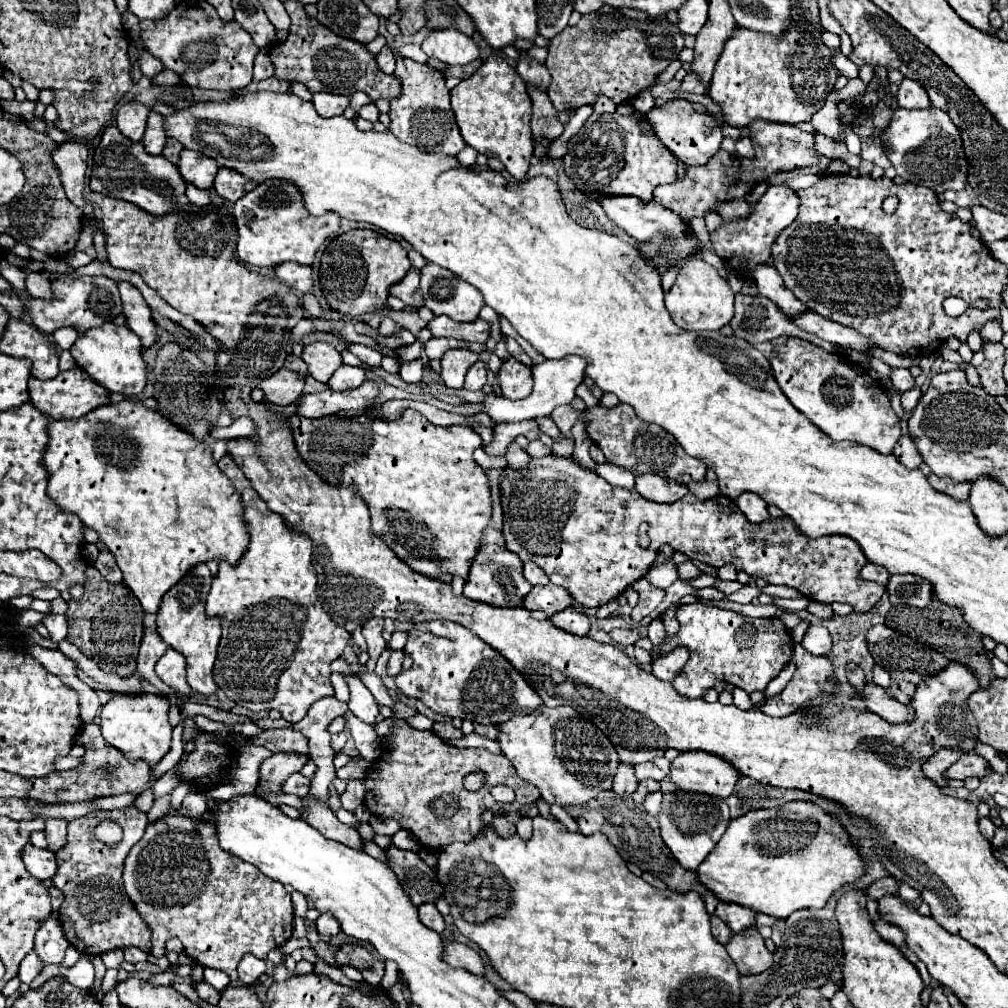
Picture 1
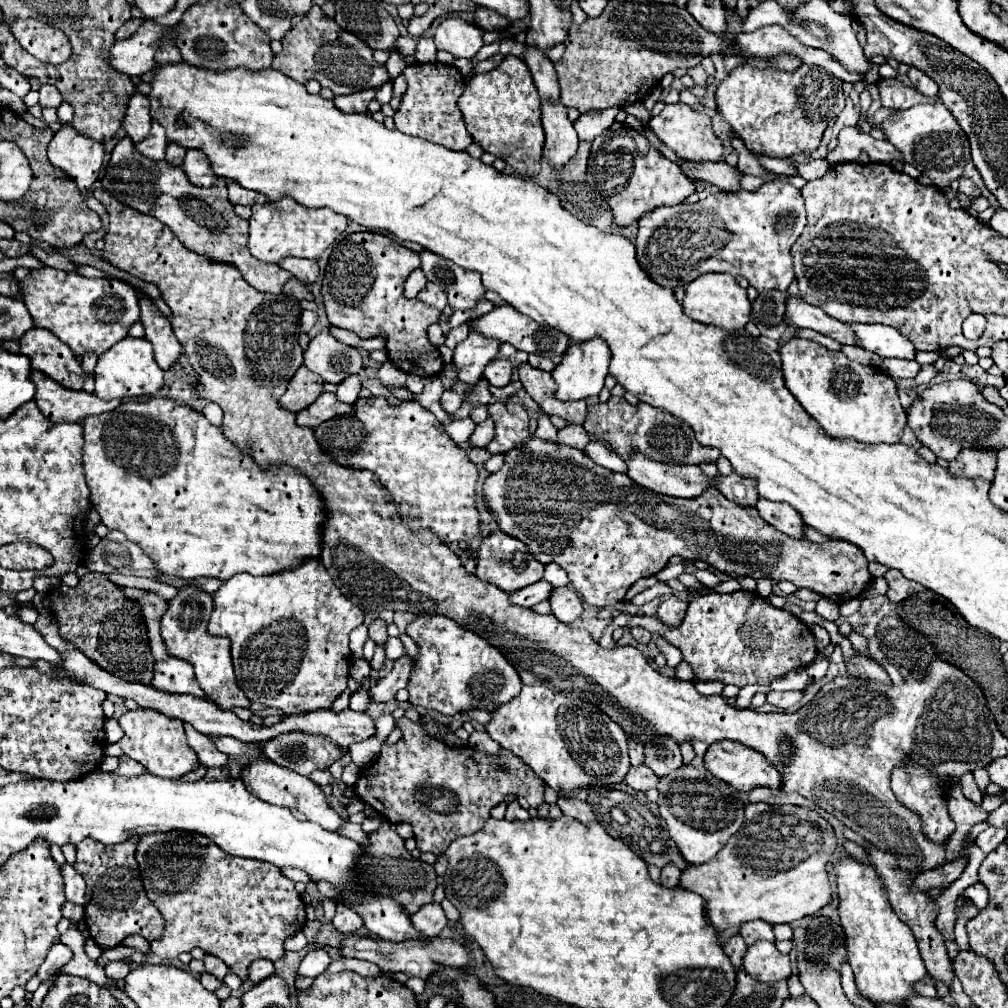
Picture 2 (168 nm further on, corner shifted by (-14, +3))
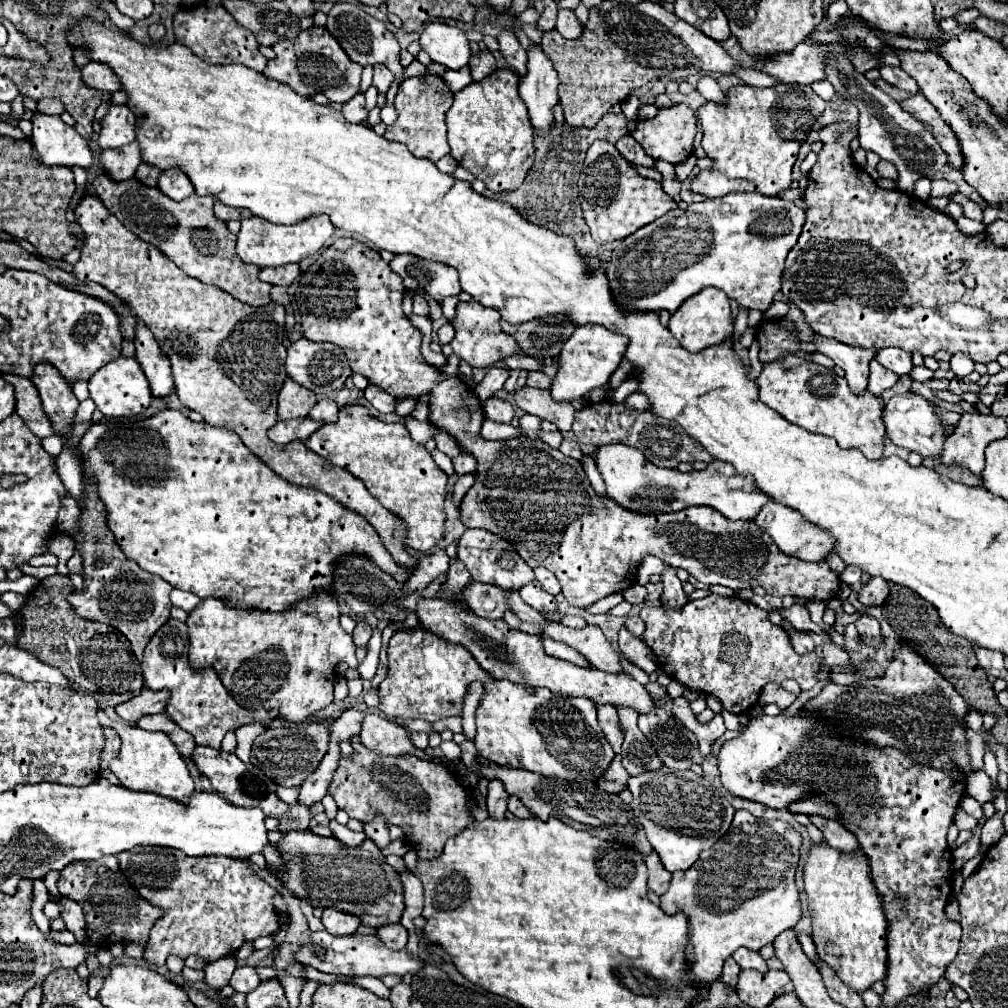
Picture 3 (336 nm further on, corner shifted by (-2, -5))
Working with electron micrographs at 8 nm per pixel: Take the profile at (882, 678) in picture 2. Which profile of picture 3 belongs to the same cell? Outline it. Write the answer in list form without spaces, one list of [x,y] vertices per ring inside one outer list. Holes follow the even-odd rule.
[[[824,642],[822,644],[822,658],[826,658],[826,666],[832,668],[832,666],[848,666],[850,660],[848,660],[848,652],[840,646],[836,646],[834,642]]]

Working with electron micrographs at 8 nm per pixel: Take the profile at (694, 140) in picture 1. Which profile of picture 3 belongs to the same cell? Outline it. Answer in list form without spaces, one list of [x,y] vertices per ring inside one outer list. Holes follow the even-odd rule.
[[[676,104],[676,106],[668,106],[668,108],[660,108],[658,114],[654,118],[648,120],[638,120],[636,122],[636,130],[630,132],[630,136],[646,150],[648,156],[652,156],[654,160],[664,160],[670,164],[680,164],[684,162],[688,156],[692,156],[694,148],[694,136],[698,130],[698,116],[694,110],[690,110],[688,104]]]

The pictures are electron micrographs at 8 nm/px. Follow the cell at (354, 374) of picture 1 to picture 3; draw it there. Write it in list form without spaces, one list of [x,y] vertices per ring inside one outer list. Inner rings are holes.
[[[324,398],[324,400],[320,400],[320,402],[312,408],[312,412],[308,414],[308,418],[312,418],[312,420],[322,420],[322,422],[334,422],[334,420],[338,418],[338,406],[336,406],[334,400]]]

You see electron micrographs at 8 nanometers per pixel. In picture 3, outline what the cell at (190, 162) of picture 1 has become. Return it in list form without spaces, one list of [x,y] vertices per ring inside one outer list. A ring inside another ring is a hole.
[[[176,168],[164,170],[160,174],[158,188],[160,188],[160,192],[164,192],[172,200],[184,200],[186,196],[190,196],[194,192],[188,176],[184,176],[184,172],[178,172]]]

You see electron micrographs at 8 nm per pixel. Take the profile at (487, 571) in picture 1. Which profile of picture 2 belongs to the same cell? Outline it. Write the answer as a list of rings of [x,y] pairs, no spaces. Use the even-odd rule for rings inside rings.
[[[494,532],[490,536],[486,536],[478,548],[478,564],[476,564],[476,576],[484,582],[492,582],[496,584],[500,590],[504,592],[516,592],[520,588],[526,588],[528,584],[536,584],[538,580],[542,580],[544,576],[544,566],[528,552],[528,548],[512,538],[512,536],[506,536],[504,532]],[[490,538],[490,540],[488,540]],[[492,538],[508,538],[508,540],[500,540],[498,546],[492,546]]]

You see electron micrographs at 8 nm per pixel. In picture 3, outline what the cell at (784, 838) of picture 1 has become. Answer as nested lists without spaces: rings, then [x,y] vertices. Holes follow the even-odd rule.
[[[736,810],[730,830],[710,850],[704,850],[692,868],[672,874],[668,892],[660,896],[660,908],[670,916],[684,912],[688,928],[692,928],[688,934],[692,950],[686,950],[686,960],[696,984],[704,984],[708,988],[712,982],[716,982],[722,974],[722,964],[736,948],[744,946],[748,950],[760,950],[762,946],[774,942],[780,932],[796,926],[802,916],[794,884],[800,842],[800,834],[788,822],[762,820],[746,810]]]

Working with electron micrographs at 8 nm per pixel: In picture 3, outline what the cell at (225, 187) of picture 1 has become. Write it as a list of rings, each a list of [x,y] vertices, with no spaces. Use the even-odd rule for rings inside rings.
[[[216,200],[216,204],[214,204],[214,214],[216,214],[220,220],[224,220],[224,222],[250,218],[250,212],[248,212],[248,210],[242,210],[242,208],[232,208],[232,206],[220,204],[220,200]]]

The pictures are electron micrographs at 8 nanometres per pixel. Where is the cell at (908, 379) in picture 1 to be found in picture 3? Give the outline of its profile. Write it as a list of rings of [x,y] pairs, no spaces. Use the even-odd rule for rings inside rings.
[[[878,360],[870,362],[870,384],[868,390],[872,394],[882,394],[886,388],[892,388],[898,382],[898,376],[894,372],[884,370],[884,366]]]

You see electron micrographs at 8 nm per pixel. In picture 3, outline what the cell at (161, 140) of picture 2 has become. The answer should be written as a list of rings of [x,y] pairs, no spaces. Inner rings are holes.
[[[138,142],[120,146],[120,148],[110,148],[102,150],[100,156],[100,168],[106,176],[110,176],[116,182],[128,180],[134,176],[136,166],[142,162],[140,158],[140,146]]]

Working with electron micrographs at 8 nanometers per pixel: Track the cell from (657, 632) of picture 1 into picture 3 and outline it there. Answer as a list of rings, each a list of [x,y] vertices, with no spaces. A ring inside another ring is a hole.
[[[668,566],[662,574],[660,580],[664,584],[664,592],[662,592],[662,606],[664,608],[682,608],[686,602],[686,594],[682,590],[682,582],[676,576],[676,568]]]

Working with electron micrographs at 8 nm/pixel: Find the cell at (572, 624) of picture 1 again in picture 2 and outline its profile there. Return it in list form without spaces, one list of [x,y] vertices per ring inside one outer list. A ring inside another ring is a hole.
[[[570,586],[554,588],[550,596],[550,606],[552,606],[552,614],[564,624],[578,620],[584,612],[584,602],[578,598],[578,594]]]

